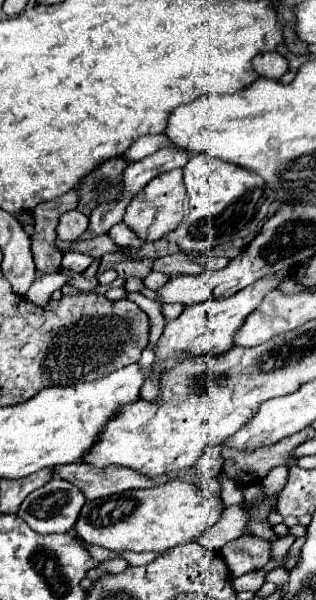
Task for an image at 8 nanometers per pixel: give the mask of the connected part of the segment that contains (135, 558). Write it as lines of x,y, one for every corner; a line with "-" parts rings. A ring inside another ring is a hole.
129,551
121,553
121,557
127,559
131,565
147,565
147,563
151,563
153,559
157,559
159,555
161,555
161,553
129,553

